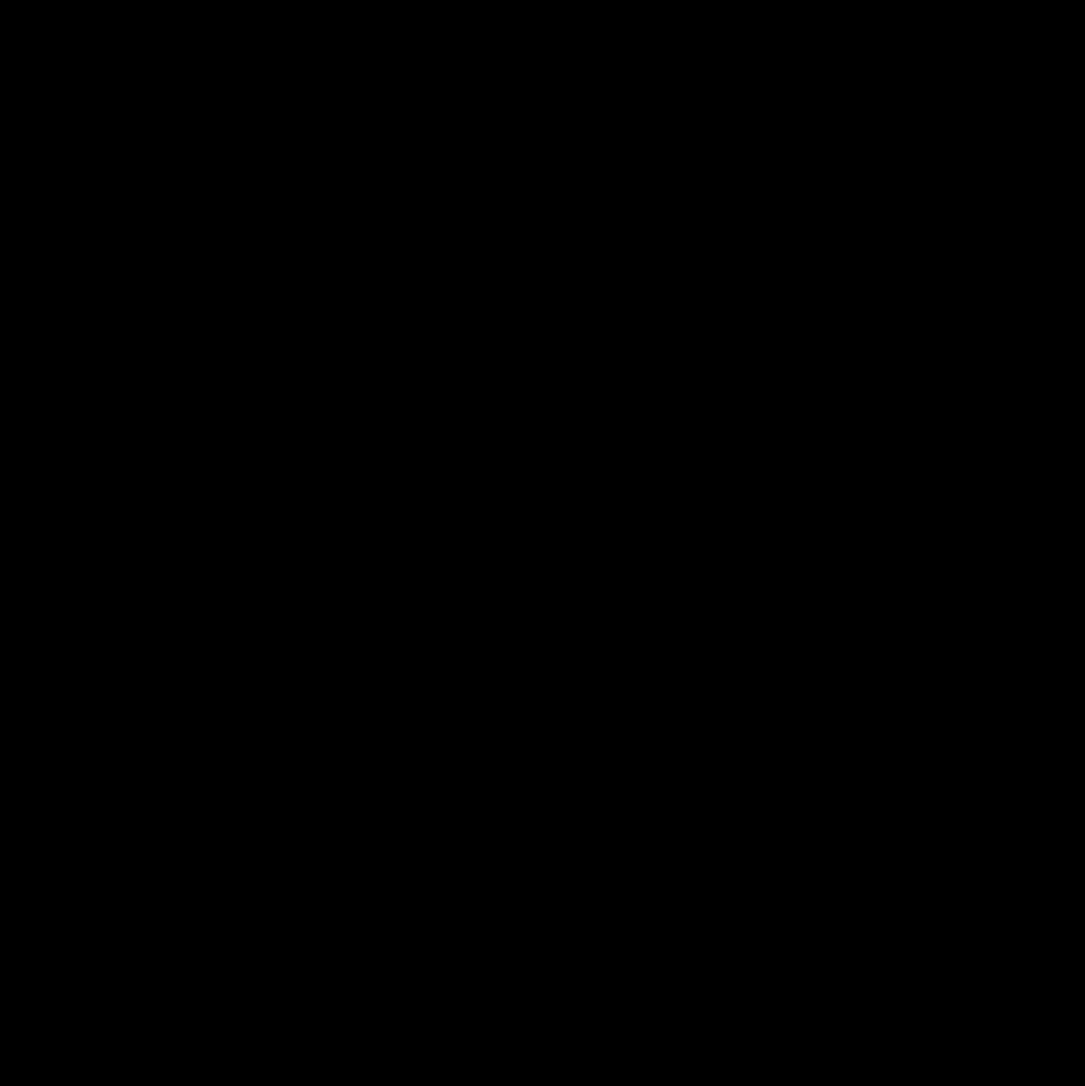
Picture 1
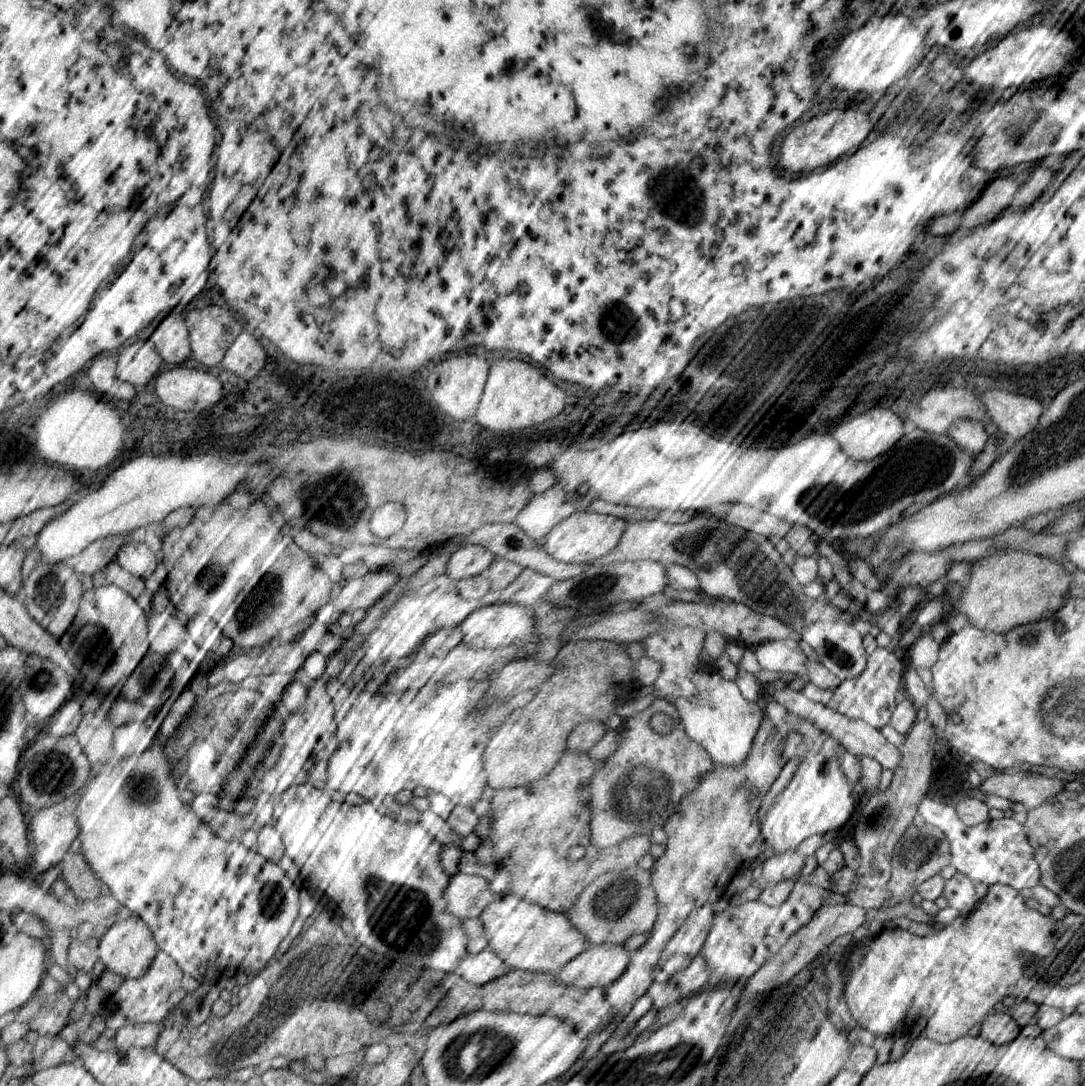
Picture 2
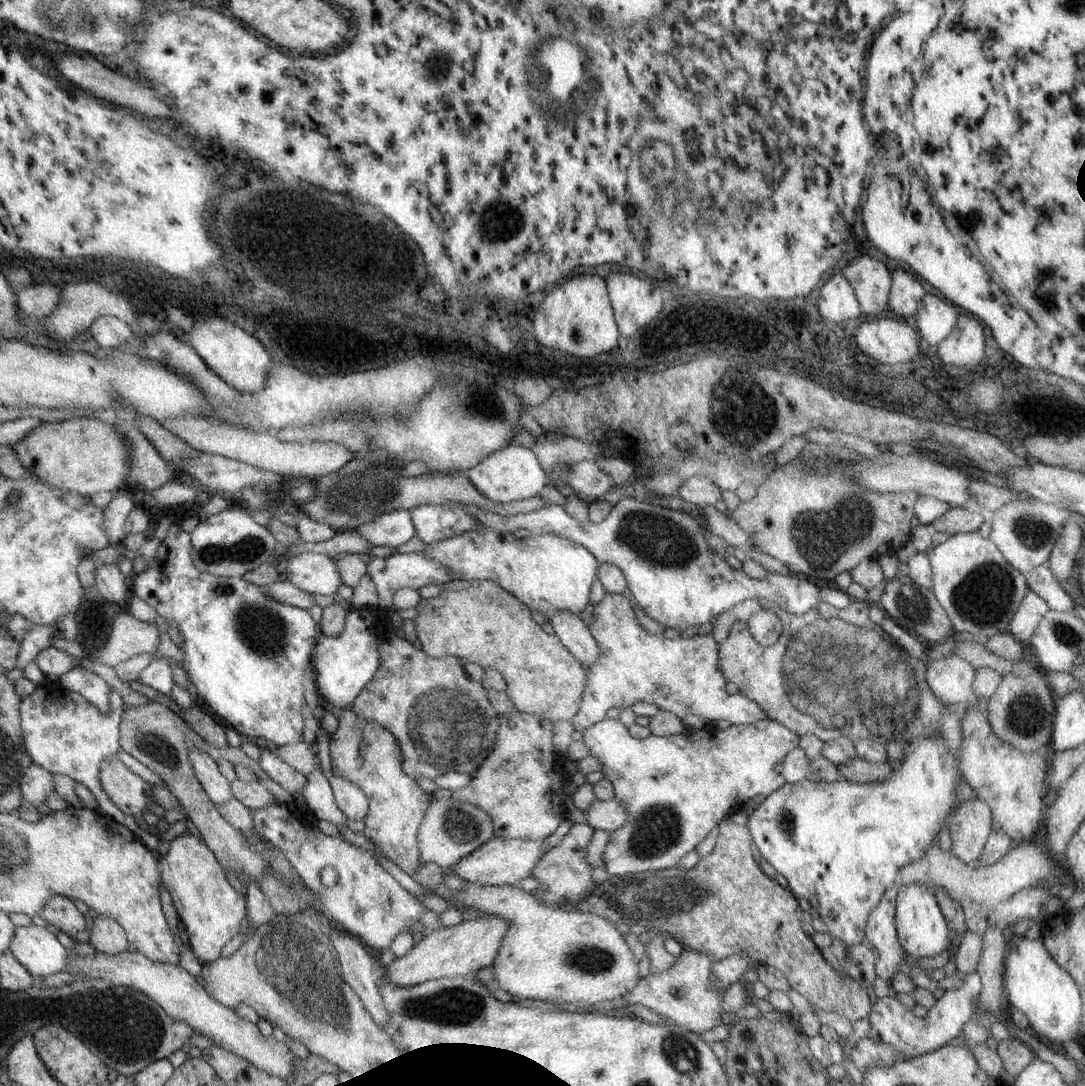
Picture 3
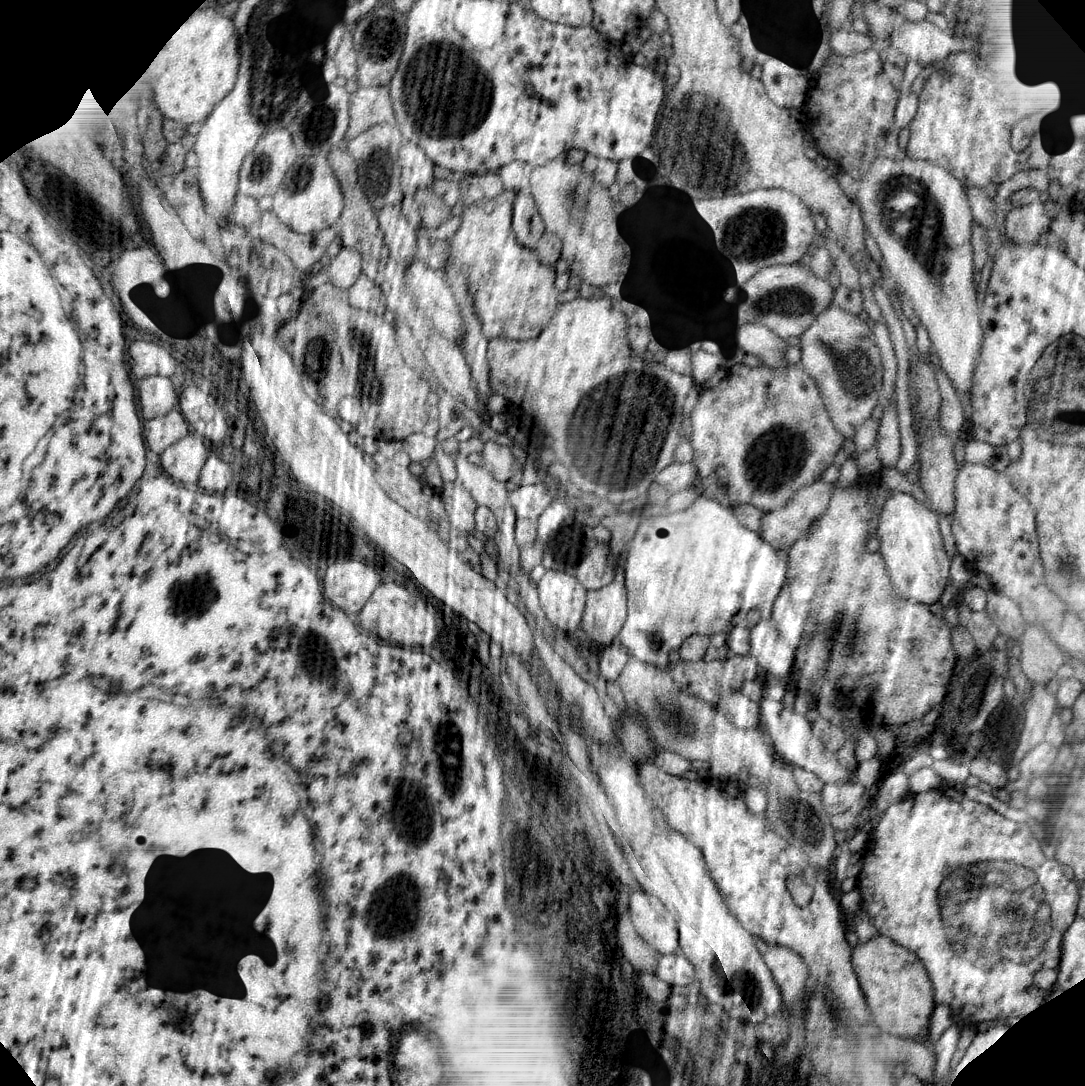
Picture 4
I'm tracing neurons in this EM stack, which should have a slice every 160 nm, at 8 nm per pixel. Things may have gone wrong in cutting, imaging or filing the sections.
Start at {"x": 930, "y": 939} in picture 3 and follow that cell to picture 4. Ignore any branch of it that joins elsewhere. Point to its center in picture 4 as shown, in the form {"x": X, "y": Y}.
{"x": 560, "y": 0}

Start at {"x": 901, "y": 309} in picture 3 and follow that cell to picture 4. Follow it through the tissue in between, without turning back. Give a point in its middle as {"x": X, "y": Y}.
{"x": 159, "y": 434}

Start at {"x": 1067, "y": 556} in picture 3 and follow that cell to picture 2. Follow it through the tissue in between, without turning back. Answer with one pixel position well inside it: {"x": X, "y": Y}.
{"x": 9, "y": 567}

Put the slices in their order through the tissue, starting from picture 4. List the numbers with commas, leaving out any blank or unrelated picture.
4, 2, 3

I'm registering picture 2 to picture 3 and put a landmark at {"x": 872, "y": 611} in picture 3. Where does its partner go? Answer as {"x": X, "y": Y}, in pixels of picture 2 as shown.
{"x": 200, "y": 676}

